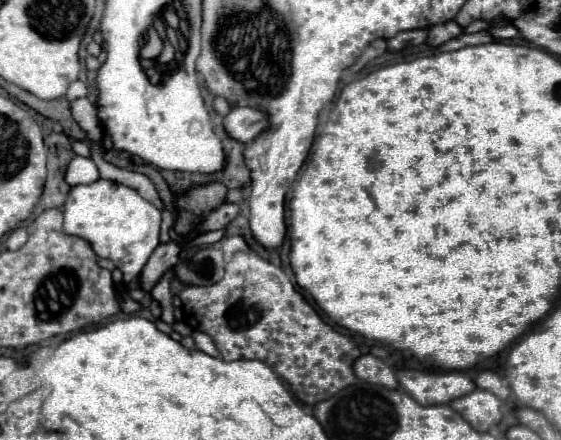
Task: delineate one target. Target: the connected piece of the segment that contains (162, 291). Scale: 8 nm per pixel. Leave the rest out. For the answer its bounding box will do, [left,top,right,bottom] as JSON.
[152,270,174,324]

